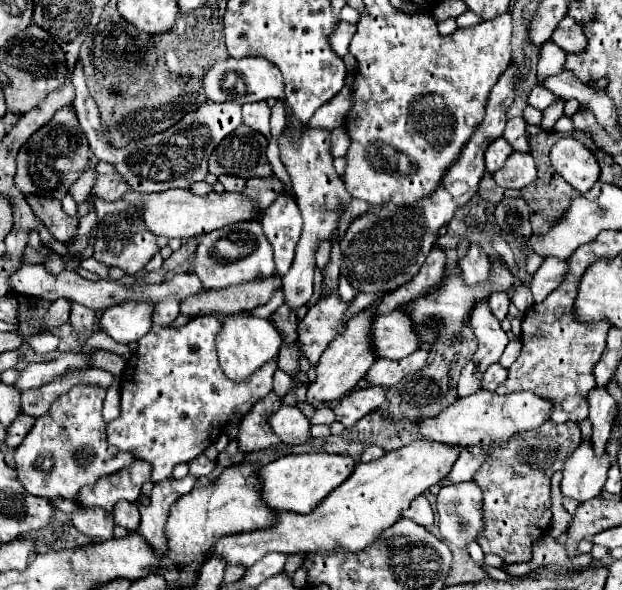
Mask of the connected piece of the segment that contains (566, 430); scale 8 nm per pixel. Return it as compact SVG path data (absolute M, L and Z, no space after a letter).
M545 422L539 430L517 432L507 442L501 442L499 446L489 446L485 450L487 458L473 476L473 480L483 490L483 530L477 536L477 542L483 548L483 552L501 556L505 564L531 560L531 544L545 534L551 522L551 476L557 468L563 466L567 452L573 452L579 444L581 444L581 432L575 422L565 422L565 424L549 422L549 426Z

